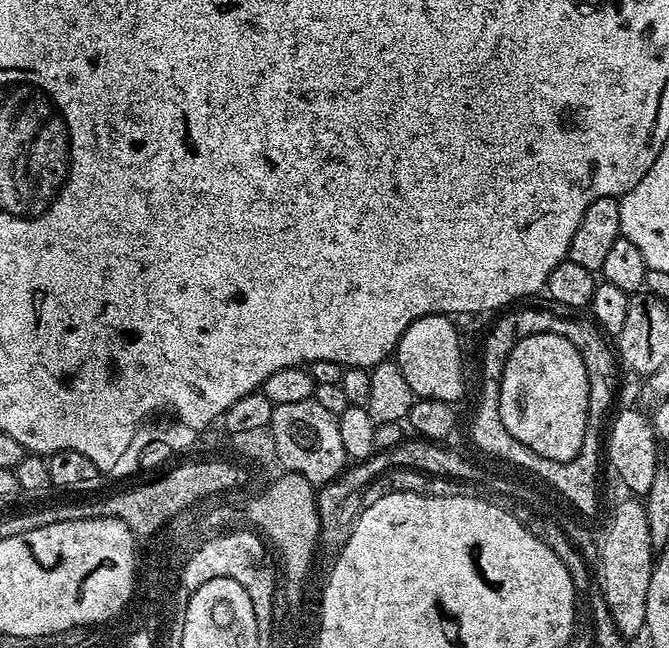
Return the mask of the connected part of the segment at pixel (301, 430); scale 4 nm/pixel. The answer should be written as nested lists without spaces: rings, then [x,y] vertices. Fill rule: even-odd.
[[[315,399],[286,402],[273,410],[271,430],[276,447],[276,460],[281,469],[297,472],[314,486],[323,486],[336,479],[346,467],[348,455],[342,450],[338,422],[330,410],[316,406]]]

